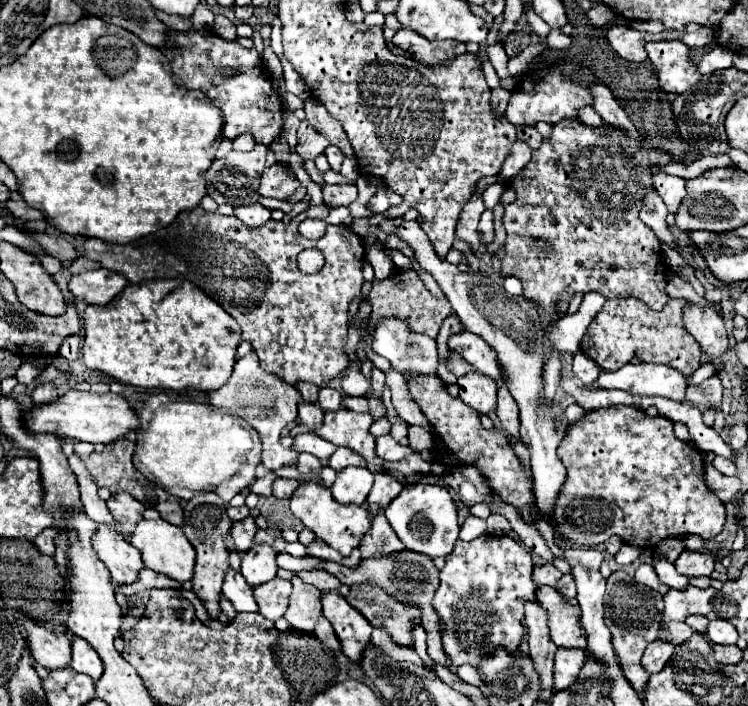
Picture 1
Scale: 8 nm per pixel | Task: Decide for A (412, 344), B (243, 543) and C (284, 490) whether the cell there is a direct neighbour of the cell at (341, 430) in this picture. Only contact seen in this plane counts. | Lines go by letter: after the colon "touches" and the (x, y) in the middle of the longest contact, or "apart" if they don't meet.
A: apart
B: apart
C: apart

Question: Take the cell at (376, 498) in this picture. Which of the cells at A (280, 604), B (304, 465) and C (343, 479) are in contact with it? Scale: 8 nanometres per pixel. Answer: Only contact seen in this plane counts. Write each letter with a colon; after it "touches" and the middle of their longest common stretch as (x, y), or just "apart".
A: apart
B: touches (368, 511)
C: touches (370, 489)

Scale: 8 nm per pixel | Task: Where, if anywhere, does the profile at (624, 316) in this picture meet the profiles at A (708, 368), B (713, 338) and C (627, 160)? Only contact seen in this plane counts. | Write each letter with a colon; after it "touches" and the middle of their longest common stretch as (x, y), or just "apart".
A: touches (694, 371)
B: touches (687, 328)
C: touches (640, 302)

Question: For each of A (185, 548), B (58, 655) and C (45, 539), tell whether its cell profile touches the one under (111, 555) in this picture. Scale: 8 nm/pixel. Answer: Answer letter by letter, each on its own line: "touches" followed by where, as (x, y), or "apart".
A: touches (137, 550)
B: apart
C: apart

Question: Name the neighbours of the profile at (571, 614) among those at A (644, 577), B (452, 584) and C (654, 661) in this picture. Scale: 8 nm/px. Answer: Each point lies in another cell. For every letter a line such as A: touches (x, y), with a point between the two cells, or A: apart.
A: apart
B: touches (534, 593)
C: apart

